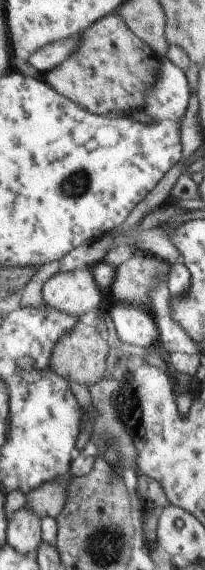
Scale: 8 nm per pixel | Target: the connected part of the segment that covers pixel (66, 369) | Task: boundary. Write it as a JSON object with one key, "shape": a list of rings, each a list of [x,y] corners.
{"shape":[[[79,321],[60,337],[60,341],[56,343],[50,357],[50,369],[54,374],[68,382],[75,381],[88,387],[105,377],[110,344],[106,341],[107,337],[100,332],[98,333],[96,328],[96,326],[91,327]]]}

